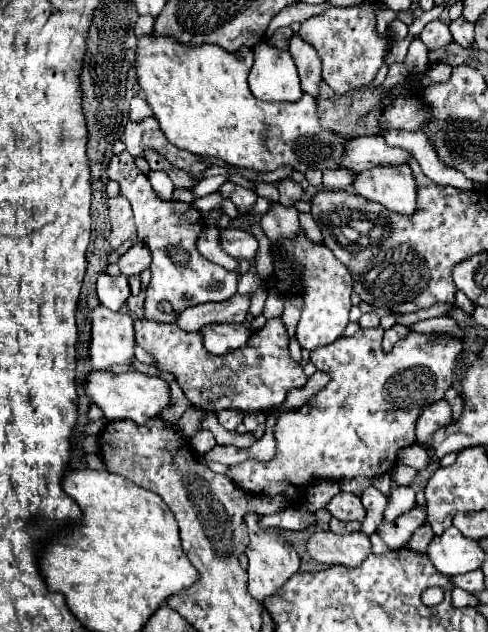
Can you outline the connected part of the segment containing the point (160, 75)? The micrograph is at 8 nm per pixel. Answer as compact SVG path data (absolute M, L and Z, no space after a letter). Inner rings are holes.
M144 36L138 40L138 46L136 46L136 76L138 76L138 86L144 90L144 98L148 102L148 106L152 108L154 112L154 118L160 122L160 130L164 132L164 136L168 138L170 144L174 144L176 148L182 148L182 150L188 150L192 154L198 154L198 156L214 156L214 158L222 158L224 162L232 164L232 166L240 166L240 168L254 168L258 172L272 172L276 168L280 168L282 164L290 164L294 170L300 170L300 172L306 172L310 168L316 168L316 170L324 170L324 168L338 168L338 154L342 154L342 144L328 144L328 130L322 130L318 126L318 116L316 116L316 100L312 94L304 94L298 102L262 102L262 100L256 100L250 90L248 90L248 72L250 72L250 66L252 66L252 50L246 48L246 50L240 50L238 54L230 54L226 50L222 50L220 46L214 46L214 44L200 44L200 46L186 46L186 44L180 44L176 42L174 38L166 38L166 36Z

